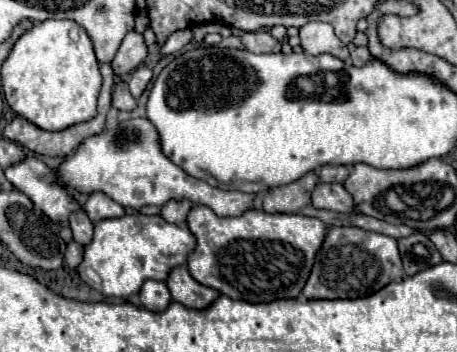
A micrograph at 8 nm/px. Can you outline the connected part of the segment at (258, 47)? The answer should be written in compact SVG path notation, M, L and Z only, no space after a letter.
M247 32L241 36L241 40L243 40L243 46L255 54L281 52L281 42L277 42L269 32Z

